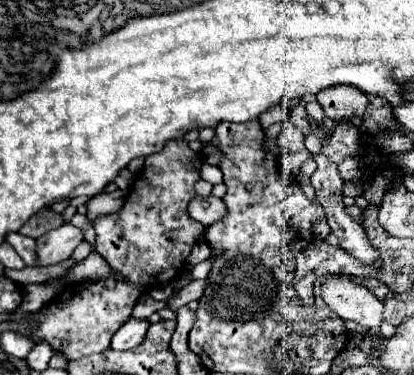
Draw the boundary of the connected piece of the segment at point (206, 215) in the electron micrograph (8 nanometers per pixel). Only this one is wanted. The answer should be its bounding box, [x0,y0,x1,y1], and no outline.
[189,195,227,225]

